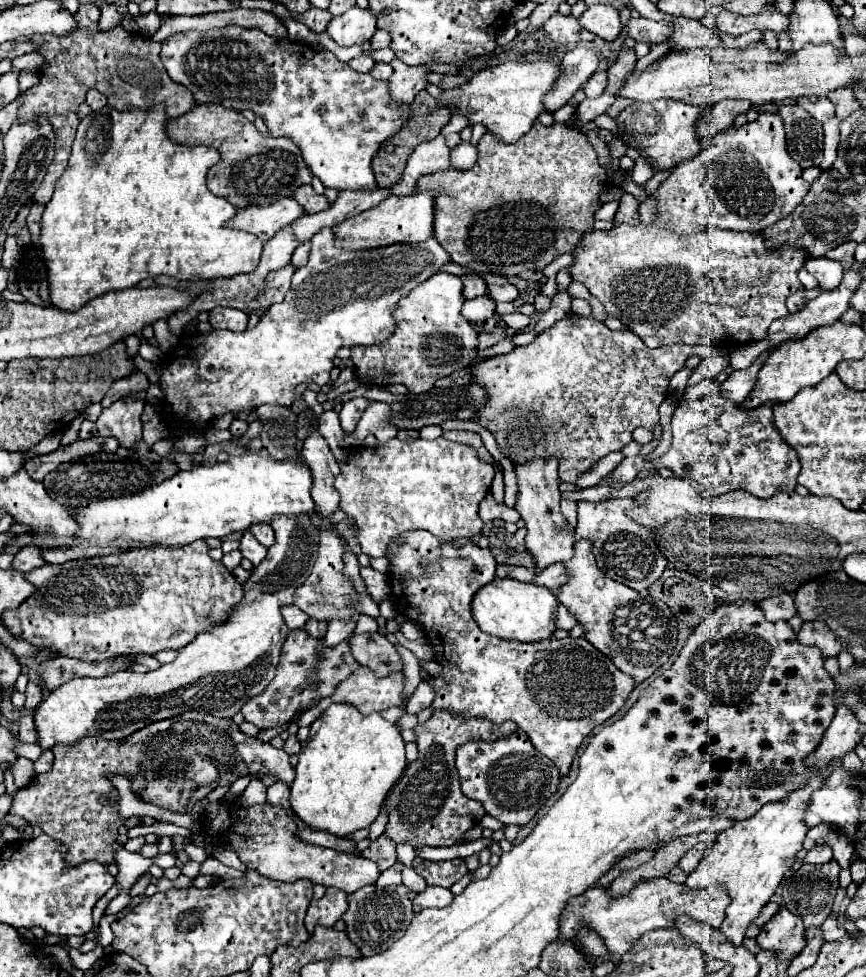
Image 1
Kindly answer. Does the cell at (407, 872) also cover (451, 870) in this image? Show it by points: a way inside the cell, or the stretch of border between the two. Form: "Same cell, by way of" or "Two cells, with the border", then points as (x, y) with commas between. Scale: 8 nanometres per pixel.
Two cells, with the border (416, 868), (416, 871), (420, 875), (422, 875), (422, 877), (424, 877), (424, 879), (426, 880), (427, 885)

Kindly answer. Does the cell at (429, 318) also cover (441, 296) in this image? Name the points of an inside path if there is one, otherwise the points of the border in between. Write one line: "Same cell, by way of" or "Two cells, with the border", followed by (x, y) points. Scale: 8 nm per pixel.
Same cell, by way of (437, 307)

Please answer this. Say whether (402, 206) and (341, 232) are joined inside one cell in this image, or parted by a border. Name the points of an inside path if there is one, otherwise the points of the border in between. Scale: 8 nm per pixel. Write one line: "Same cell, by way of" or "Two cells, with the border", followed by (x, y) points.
Same cell, by way of (376, 223)

